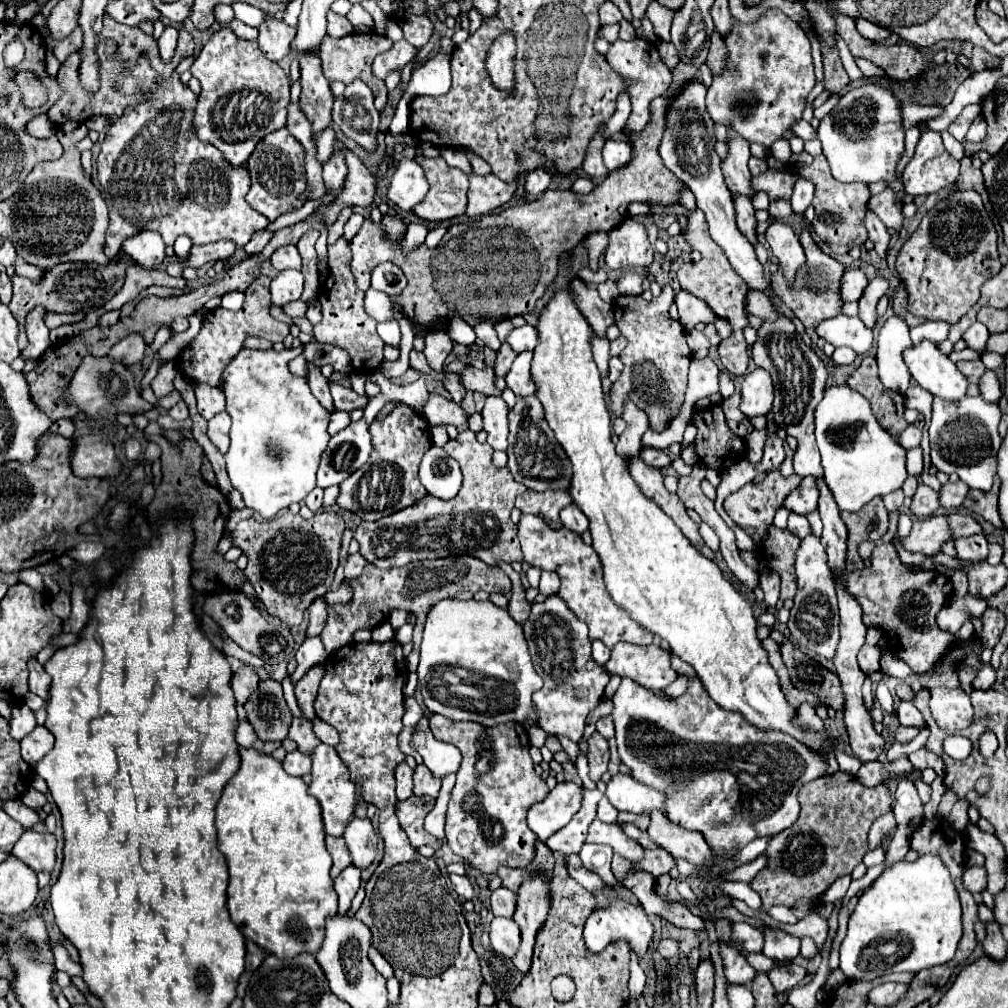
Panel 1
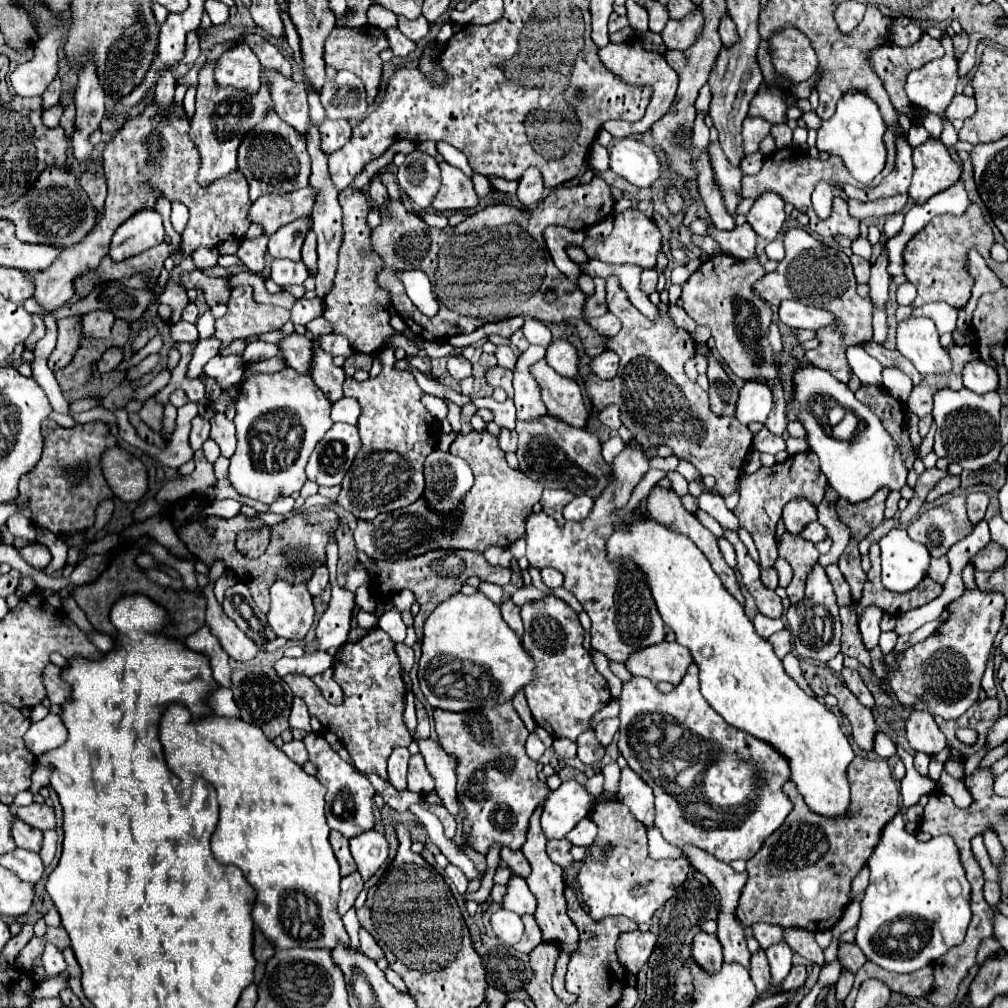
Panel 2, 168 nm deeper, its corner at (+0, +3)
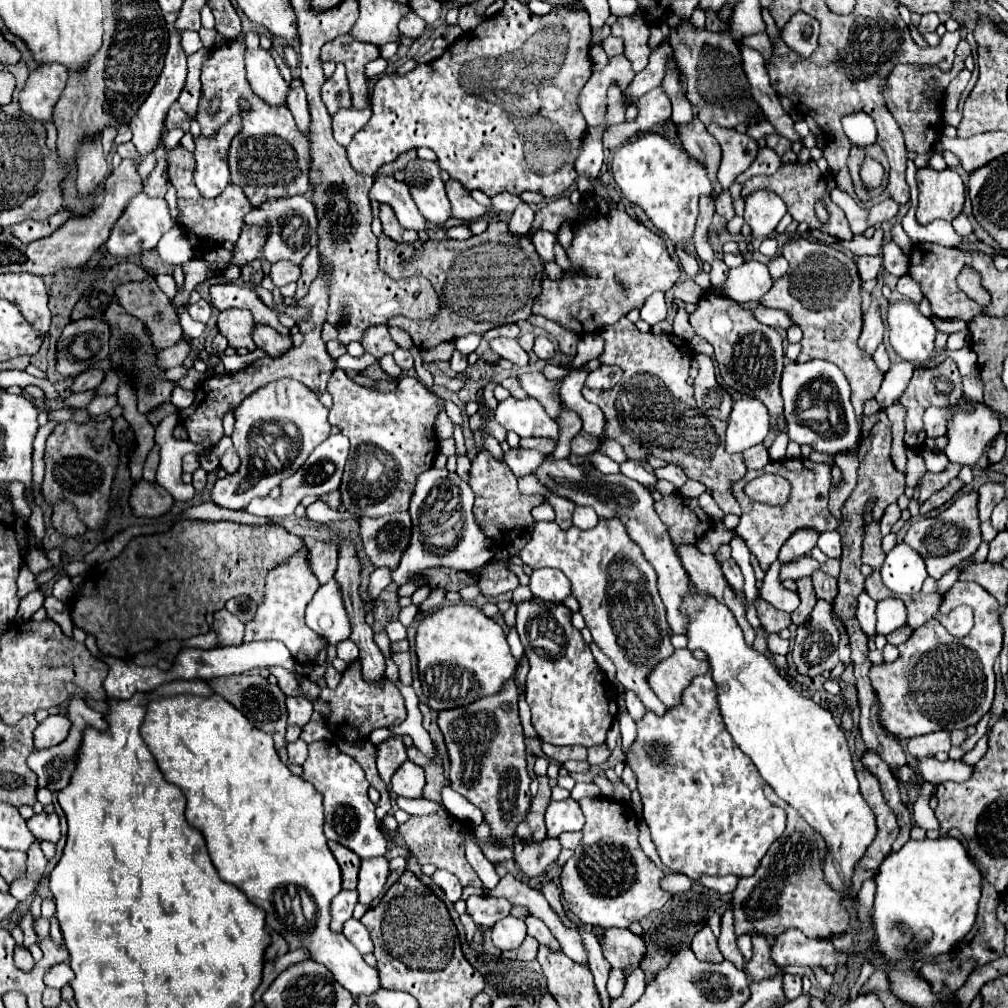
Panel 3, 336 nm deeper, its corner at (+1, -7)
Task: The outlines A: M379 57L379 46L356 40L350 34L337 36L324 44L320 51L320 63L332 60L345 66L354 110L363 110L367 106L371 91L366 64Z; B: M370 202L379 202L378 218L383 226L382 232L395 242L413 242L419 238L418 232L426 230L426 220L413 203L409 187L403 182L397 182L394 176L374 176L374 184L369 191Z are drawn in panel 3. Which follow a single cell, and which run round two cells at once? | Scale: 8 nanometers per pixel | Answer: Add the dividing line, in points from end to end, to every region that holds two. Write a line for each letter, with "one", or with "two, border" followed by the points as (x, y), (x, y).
A: one
B: two, border (380, 203), (386, 203), (402, 225), (417, 232)

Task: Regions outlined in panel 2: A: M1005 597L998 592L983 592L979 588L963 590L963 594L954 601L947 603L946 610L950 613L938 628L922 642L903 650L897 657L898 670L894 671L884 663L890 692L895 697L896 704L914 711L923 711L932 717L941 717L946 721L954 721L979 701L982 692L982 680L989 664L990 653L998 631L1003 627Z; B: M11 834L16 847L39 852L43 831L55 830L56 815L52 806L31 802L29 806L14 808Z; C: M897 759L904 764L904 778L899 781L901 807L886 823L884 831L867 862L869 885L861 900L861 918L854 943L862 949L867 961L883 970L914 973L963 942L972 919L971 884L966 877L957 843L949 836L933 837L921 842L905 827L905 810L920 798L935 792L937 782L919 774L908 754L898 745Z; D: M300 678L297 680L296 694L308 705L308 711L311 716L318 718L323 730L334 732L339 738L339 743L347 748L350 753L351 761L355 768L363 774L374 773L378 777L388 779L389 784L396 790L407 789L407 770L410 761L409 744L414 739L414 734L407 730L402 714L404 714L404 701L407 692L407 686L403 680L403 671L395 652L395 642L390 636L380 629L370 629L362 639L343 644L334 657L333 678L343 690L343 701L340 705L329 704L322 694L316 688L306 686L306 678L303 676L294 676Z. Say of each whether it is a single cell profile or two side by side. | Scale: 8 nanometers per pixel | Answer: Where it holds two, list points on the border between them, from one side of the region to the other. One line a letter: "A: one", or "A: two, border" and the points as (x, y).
A: one
B: two, border (15, 817), (19, 817), (27, 824), (42, 831)
C: one
D: two, border (406, 747), (397, 746), (389, 754), (386, 760), (387, 778)

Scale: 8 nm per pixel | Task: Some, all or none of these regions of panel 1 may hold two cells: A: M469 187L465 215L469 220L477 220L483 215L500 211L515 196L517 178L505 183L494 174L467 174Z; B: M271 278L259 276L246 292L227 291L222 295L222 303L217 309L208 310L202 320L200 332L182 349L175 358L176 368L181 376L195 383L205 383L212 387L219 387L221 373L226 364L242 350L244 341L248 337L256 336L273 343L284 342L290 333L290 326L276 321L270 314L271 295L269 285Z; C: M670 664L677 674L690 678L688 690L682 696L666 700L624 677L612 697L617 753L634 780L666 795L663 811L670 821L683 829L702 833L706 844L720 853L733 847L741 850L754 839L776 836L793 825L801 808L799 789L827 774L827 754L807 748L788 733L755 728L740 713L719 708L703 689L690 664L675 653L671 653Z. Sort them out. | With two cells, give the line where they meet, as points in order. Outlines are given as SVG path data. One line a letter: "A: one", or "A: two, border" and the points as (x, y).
A: one
B: two, border (245, 292), (242, 306), (237, 310), (220, 307)
C: one

